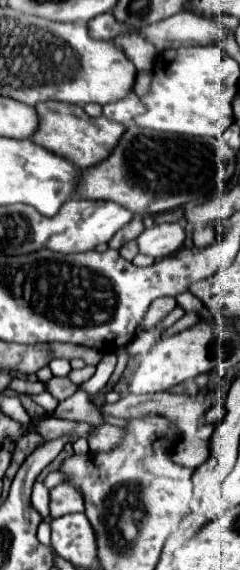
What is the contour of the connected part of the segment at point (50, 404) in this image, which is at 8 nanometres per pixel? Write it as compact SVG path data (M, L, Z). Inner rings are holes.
M42 392L42 394L36 394L36 396L30 396L36 404L40 404L44 410L48 410L48 412L54 412L56 410L56 406L58 406L58 400L52 396L52 394L48 394L48 392Z

